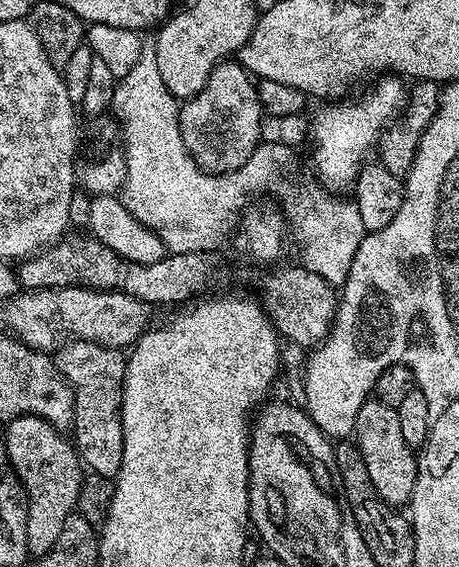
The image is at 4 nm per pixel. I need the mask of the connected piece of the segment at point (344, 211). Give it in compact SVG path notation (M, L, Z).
M312 184L295 186L293 193L289 194L283 203L283 211L290 228L301 229L300 264L305 269L314 271L329 285L340 287L346 281L347 273L351 269L351 260L365 237L363 219L351 199L339 199L337 197L340 196L327 192L324 185Z

